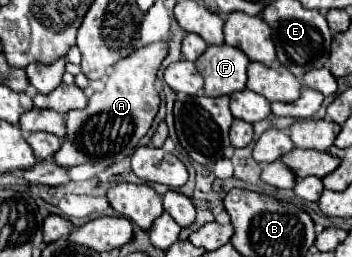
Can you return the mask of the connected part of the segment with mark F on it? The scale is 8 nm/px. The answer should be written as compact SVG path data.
M208 45L196 59L196 67L204 77L204 93L210 97L230 95L246 87L248 57L232 45Z

